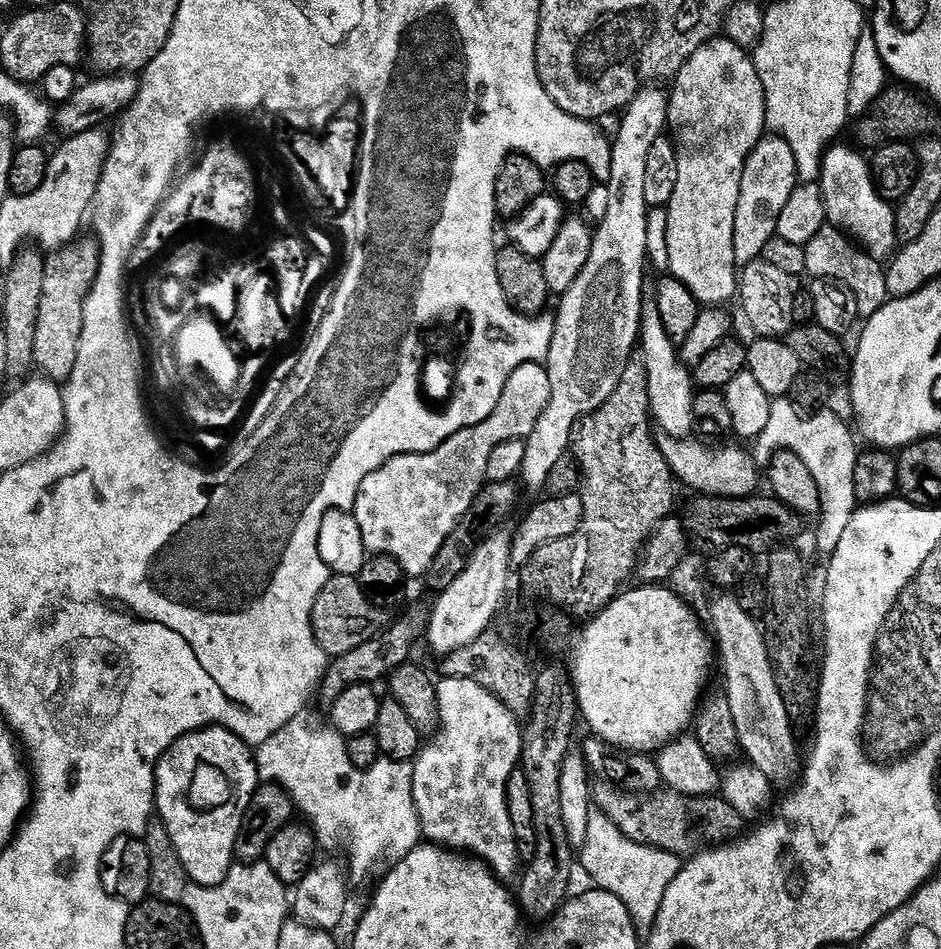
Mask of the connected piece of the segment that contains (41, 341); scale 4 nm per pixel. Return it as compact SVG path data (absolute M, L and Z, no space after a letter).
M77 239L66 248L59 249L53 260L49 259L44 266L42 282L42 306L38 306L38 330L34 334L35 367L49 380L66 382L74 370L74 362L78 362L78 346L82 342L83 304L88 292L95 284L100 264L100 246L95 239Z

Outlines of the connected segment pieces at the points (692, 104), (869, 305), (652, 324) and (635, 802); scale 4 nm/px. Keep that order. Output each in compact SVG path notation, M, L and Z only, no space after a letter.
M717 38L703 44L671 84L668 128L678 154L678 183L666 209L667 271L688 287L697 304L724 306L738 292L734 218L742 174L750 154L766 136L762 78L749 49Z
M825 226L821 232L814 234L809 244L804 245L806 254L806 273L818 280L837 280L850 290L854 290L854 298L858 302L861 317L867 318L878 314L890 297L886 290L888 277L885 265L879 260L871 260L867 252L861 250L841 229Z
M648 298L642 303L639 333L640 354L647 371L647 390L650 394L649 415L665 435L677 440L686 440L693 433L696 419L693 414L695 400L694 380L689 369L678 359L678 350L666 334L661 314L655 299Z
M600 782L591 789L591 803L595 811L604 814L618 830L622 830L622 834L626 834L626 838L681 858L691 858L697 852L727 844L737 839L746 828L746 821L738 810L720 794L687 796L660 790L649 797L635 796L620 791L614 784Z

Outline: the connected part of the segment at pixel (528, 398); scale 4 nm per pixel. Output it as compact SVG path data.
M523 364L518 366L518 370L514 370L514 374L510 374L502 390L502 398L498 398L498 406L494 406L494 414L490 414L490 418L462 429L432 452L411 452L405 456L394 456L378 470L374 470L374 474L370 474L362 482L354 509L358 530L362 530L365 551L372 556L389 556L394 562L398 562L398 566L402 566L405 577L427 577L438 550L442 550L442 542L450 538L454 526L458 526L466 510L477 503L476 495L479 494L480 487L485 487L486 484L486 462L490 462L490 454L494 454L494 449L502 446L502 442L525 441L546 410L548 402L550 377L545 365Z

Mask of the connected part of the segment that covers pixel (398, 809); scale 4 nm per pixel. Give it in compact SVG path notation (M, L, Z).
M311 710L298 713L282 730L278 730L266 742L258 745L254 752L256 774L261 781L283 786L293 798L312 796L312 824L319 847L348 847L348 868L351 879L364 880L380 864L380 856L389 852L392 858L399 858L413 852L422 840L420 816L412 801L412 773L407 763L381 758L369 768L356 768L350 762L345 737L335 728L320 725L320 720Z

